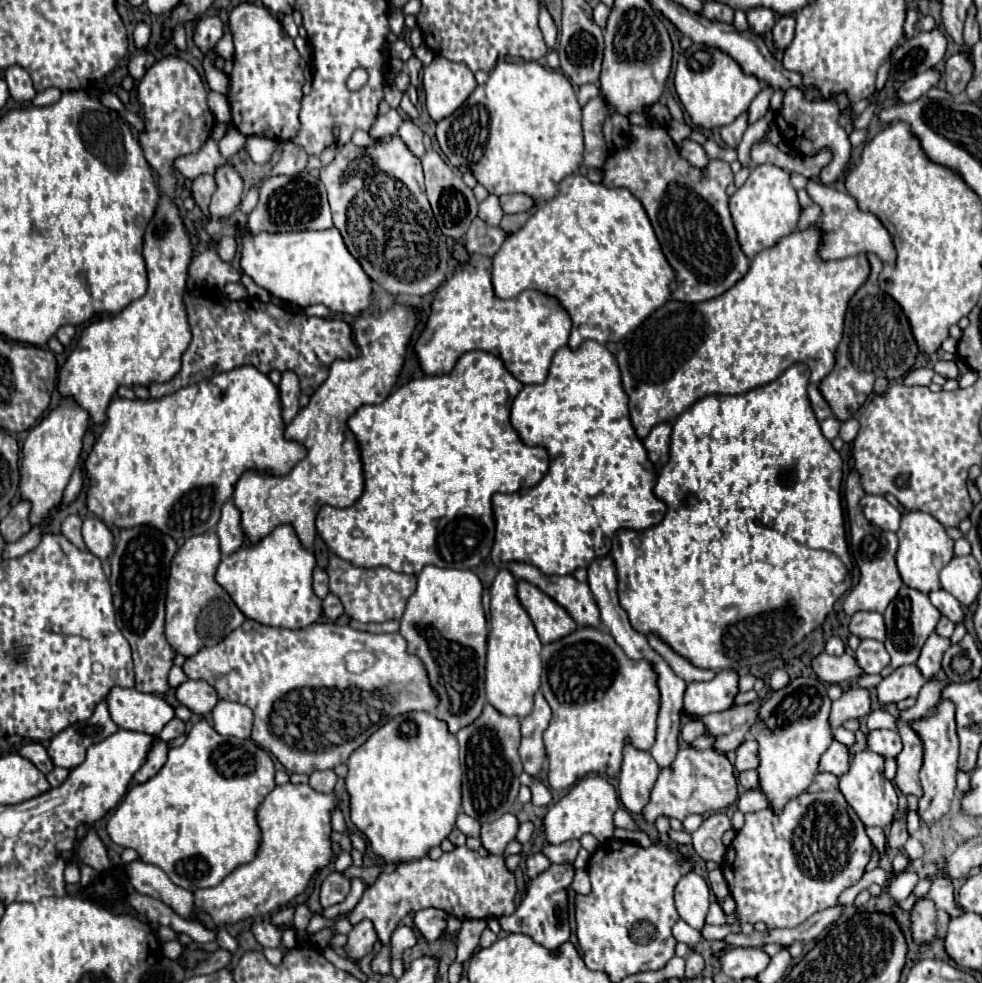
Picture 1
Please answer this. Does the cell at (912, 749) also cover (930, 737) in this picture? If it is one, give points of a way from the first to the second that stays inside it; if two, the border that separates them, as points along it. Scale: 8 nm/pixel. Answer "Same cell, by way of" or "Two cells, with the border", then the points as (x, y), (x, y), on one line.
Two cells, with the border (910, 724), (911, 729), (917, 733), (923, 744), (923, 764), (919, 771), (923, 796), (919, 798)

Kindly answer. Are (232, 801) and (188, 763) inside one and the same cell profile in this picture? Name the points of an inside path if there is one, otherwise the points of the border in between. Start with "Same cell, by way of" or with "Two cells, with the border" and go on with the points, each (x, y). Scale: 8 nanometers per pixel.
Same cell, by way of (204, 771)

